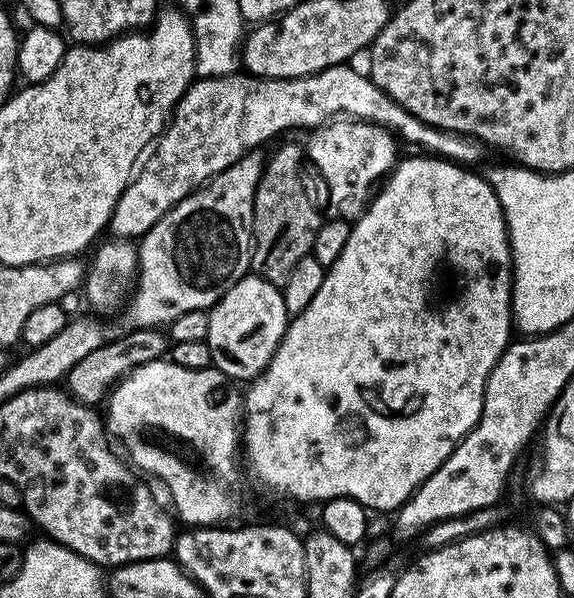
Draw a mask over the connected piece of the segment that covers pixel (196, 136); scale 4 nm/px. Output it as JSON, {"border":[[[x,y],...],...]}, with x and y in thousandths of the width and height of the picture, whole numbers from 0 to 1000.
{"border":[[[613,107],[577,110],[561,120],[524,130],[449,130],[444,124],[430,120],[378,130],[341,130],[310,167],[286,222],[270,232],[240,289],[213,321],[195,356],[192,385],[202,390],[197,393],[204,400],[242,401],[261,381],[268,381],[268,375],[275,375],[275,368],[282,368],[282,361],[289,361],[289,355],[303,349],[324,328],[347,318],[373,293],[401,281],[401,274],[408,274],[422,259],[458,246],[458,237],[470,236],[479,224],[488,224],[493,217],[523,217],[528,211],[556,214],[594,194],[606,201],[650,204],[655,211],[669,211],[692,226],[699,239],[713,237],[718,244],[733,244],[739,249],[733,253],[810,281],[828,279],[828,271],[840,269],[847,256],[845,246],[826,231],[810,231],[805,224],[767,217],[760,211],[728,201],[728,194],[707,187],[700,174],[672,161],[672,154],[666,154],[666,147],[659,147],[659,140],[652,140],[639,122],[625,124]]]}

